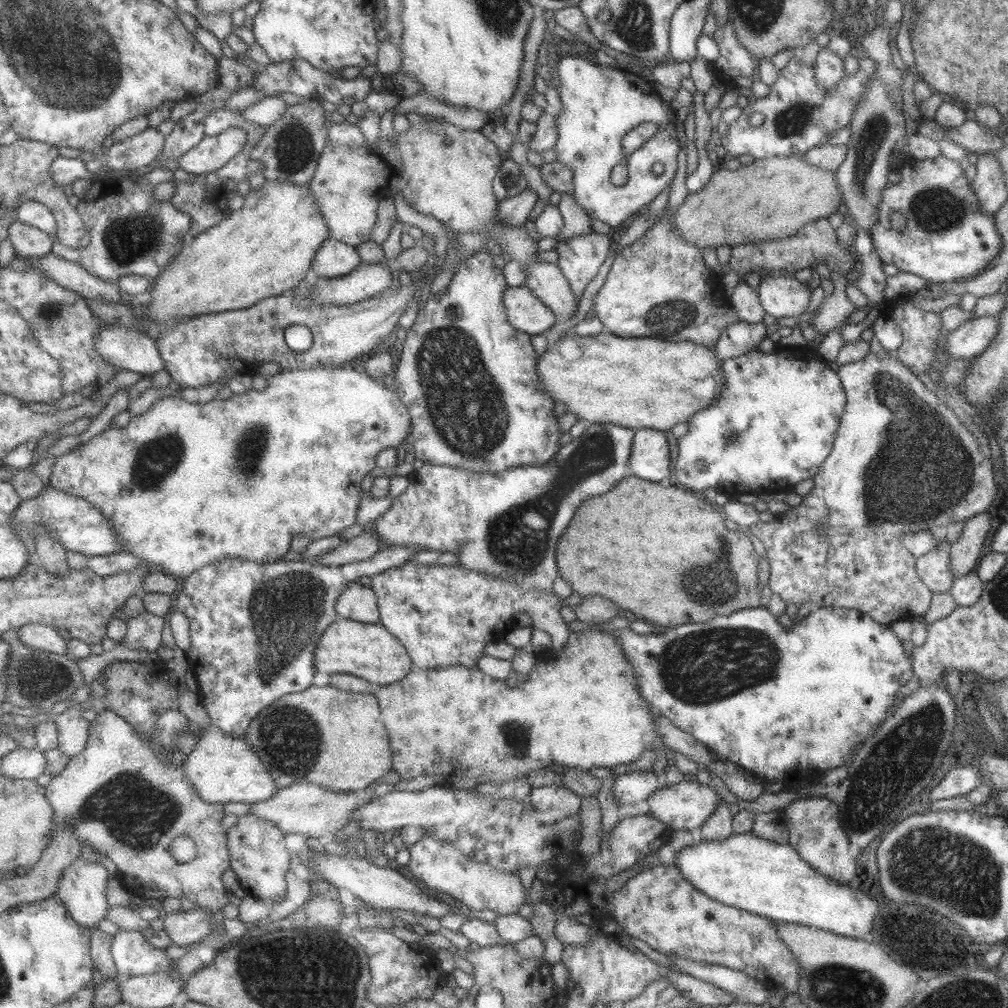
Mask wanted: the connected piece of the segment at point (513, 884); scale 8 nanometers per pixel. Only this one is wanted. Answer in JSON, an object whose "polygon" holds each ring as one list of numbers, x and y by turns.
{"polygon":[[426,834,408,850,410,861,403,869,404,871,409,870,427,887,435,888,462,901,471,912,493,910,497,915,507,916,517,914,525,906,527,891,517,873,501,872,499,868,491,864,481,864,469,858,467,854,463,854,459,846,453,846,451,842,441,842,439,838,433,838,431,834]]}

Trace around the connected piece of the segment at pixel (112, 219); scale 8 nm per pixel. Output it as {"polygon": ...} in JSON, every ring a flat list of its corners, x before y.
{"polygon":[[144,173,130,178,130,182,132,186,130,184,127,190,111,190,111,194,107,194,105,191,98,196,86,193,80,200,80,205,77,206,78,212,83,221,85,221,85,224,87,224,92,237,91,245,85,248,75,250,57,241,57,224,55,218,52,212,42,203,33,200,23,202,16,209,19,212,17,220,23,222,23,224,27,224,27,226,33,226,33,228,39,228,39,230,47,232,54,240,54,250,52,252,55,255,81,264,93,276,97,276,103,279,103,281,117,283,120,278,130,274,157,278,179,256,179,252,184,248,184,244,182,244,182,242,185,242,183,241,183,236,187,235,188,231,192,228,194,219,186,211,178,210,172,204,171,199,166,202,157,202,153,198,153,194,155,194,154,184,149,186,149,183,144,181]]}

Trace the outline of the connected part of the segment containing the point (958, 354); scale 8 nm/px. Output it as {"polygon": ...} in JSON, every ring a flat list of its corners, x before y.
{"polygon":[[977,317,963,322,958,328,944,331,943,348,953,359,970,360,981,354,999,330,999,318]]}

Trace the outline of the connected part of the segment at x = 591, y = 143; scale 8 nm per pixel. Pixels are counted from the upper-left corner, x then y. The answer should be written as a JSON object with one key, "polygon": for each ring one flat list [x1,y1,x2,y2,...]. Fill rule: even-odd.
{"polygon":[[569,55,561,59,556,70,561,77,558,93,563,109,560,110,557,118,559,142,553,150,557,154,557,160,573,168,575,172,575,203,579,204,591,219,597,219,607,224,609,229,615,233,619,226,623,226,632,218,640,215,664,188,671,185,674,179,677,168,677,152,680,150,675,133,677,130,671,123,674,111,669,103,661,100,655,91,654,84,630,70,622,69,622,67,611,68,603,63,595,65,581,56],[644,122,657,124,657,131,649,140,626,157,628,183,623,186,613,186,609,180,611,169,621,162,621,158,624,158,621,151,621,138,629,130],[653,163,663,165,664,173,662,175,656,177,651,173]]}

